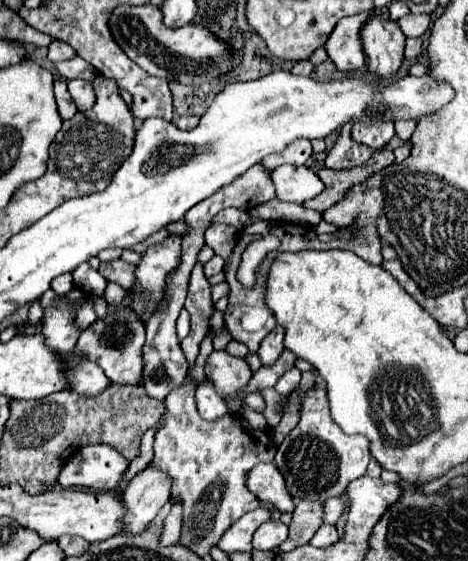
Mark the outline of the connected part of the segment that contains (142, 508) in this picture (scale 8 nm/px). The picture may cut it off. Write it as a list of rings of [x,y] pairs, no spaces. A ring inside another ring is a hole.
[[[154,466],[142,470],[124,492],[124,508],[128,514],[124,514],[124,530],[120,534],[142,534],[158,510],[170,500],[170,486],[172,480],[168,480],[166,472]]]

